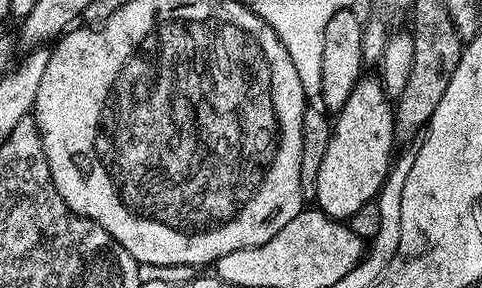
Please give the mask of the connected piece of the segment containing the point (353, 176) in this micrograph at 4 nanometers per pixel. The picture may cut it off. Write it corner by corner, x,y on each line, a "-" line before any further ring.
358,86
347,106
336,113
327,152
320,163
315,204
335,221
348,221
363,206
374,203
389,173
393,148
394,105
380,86

